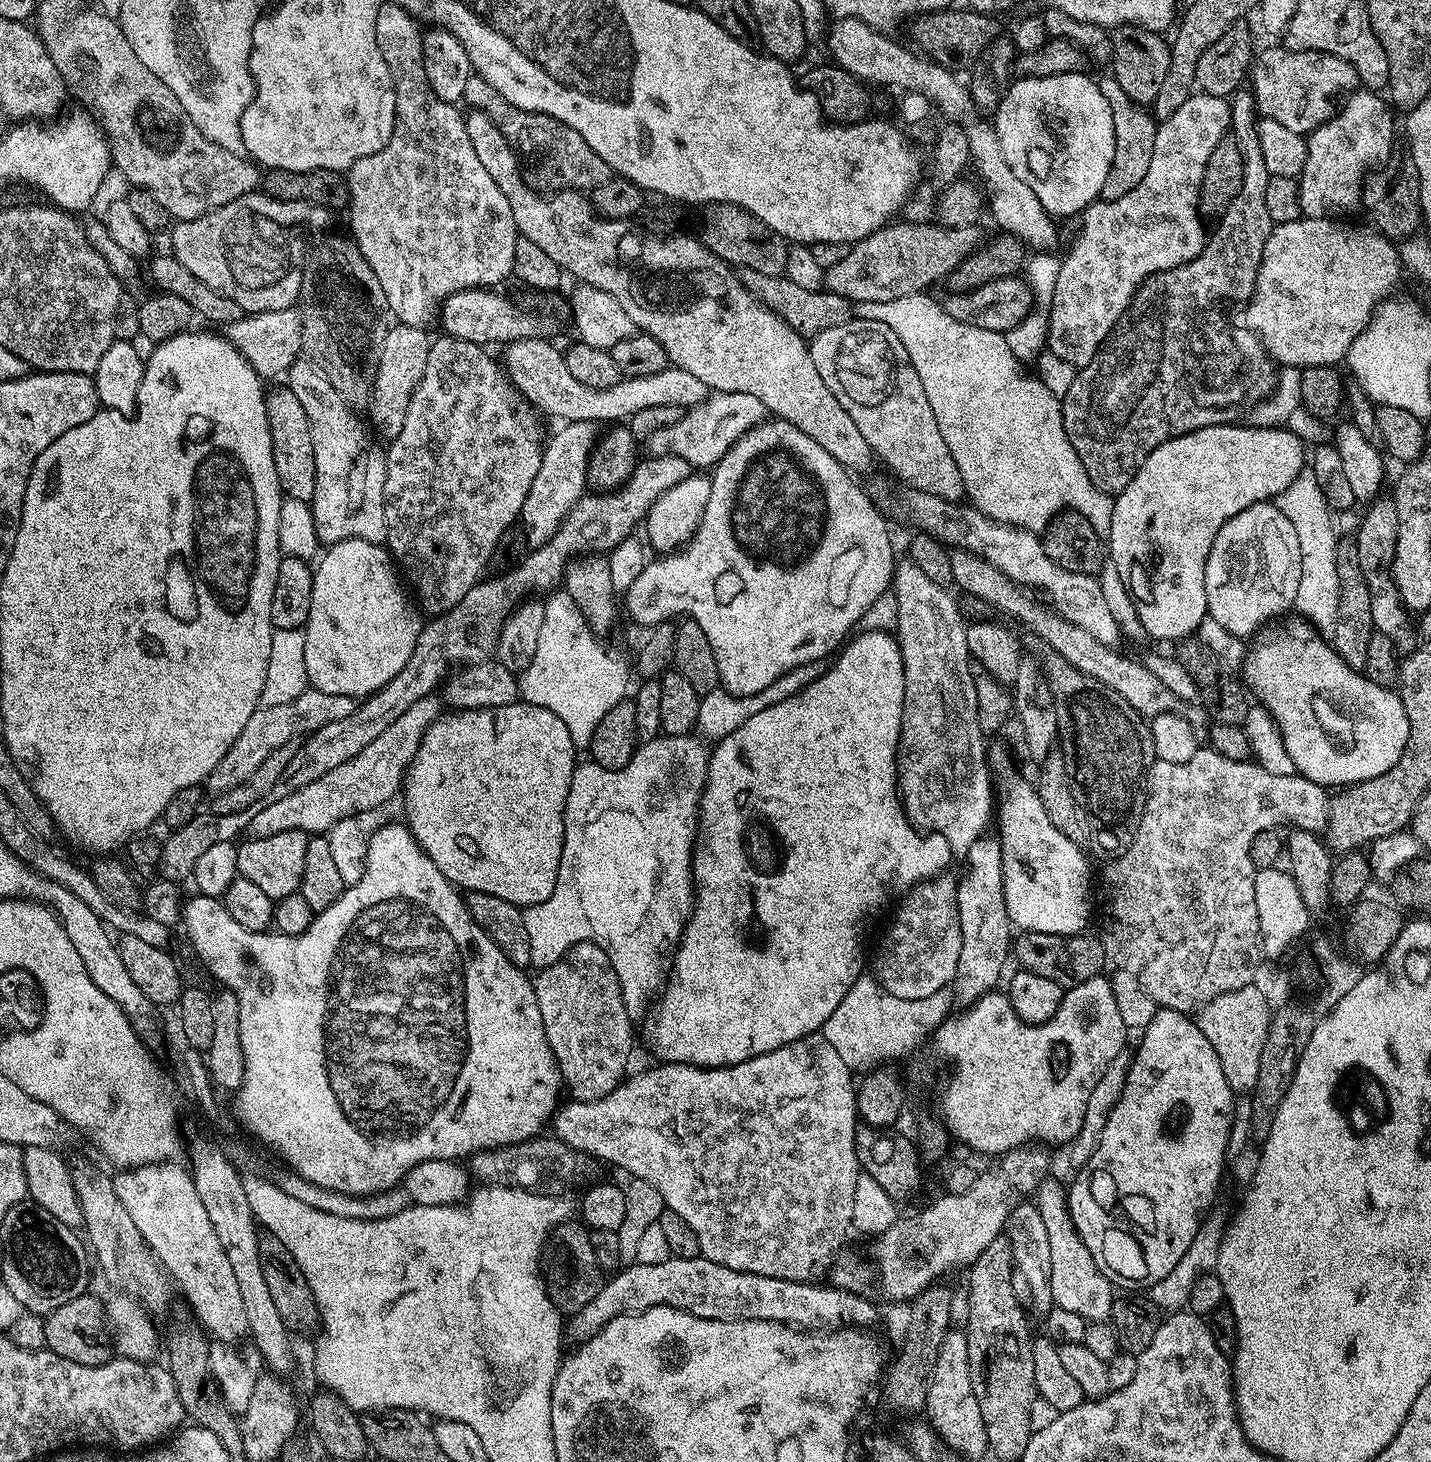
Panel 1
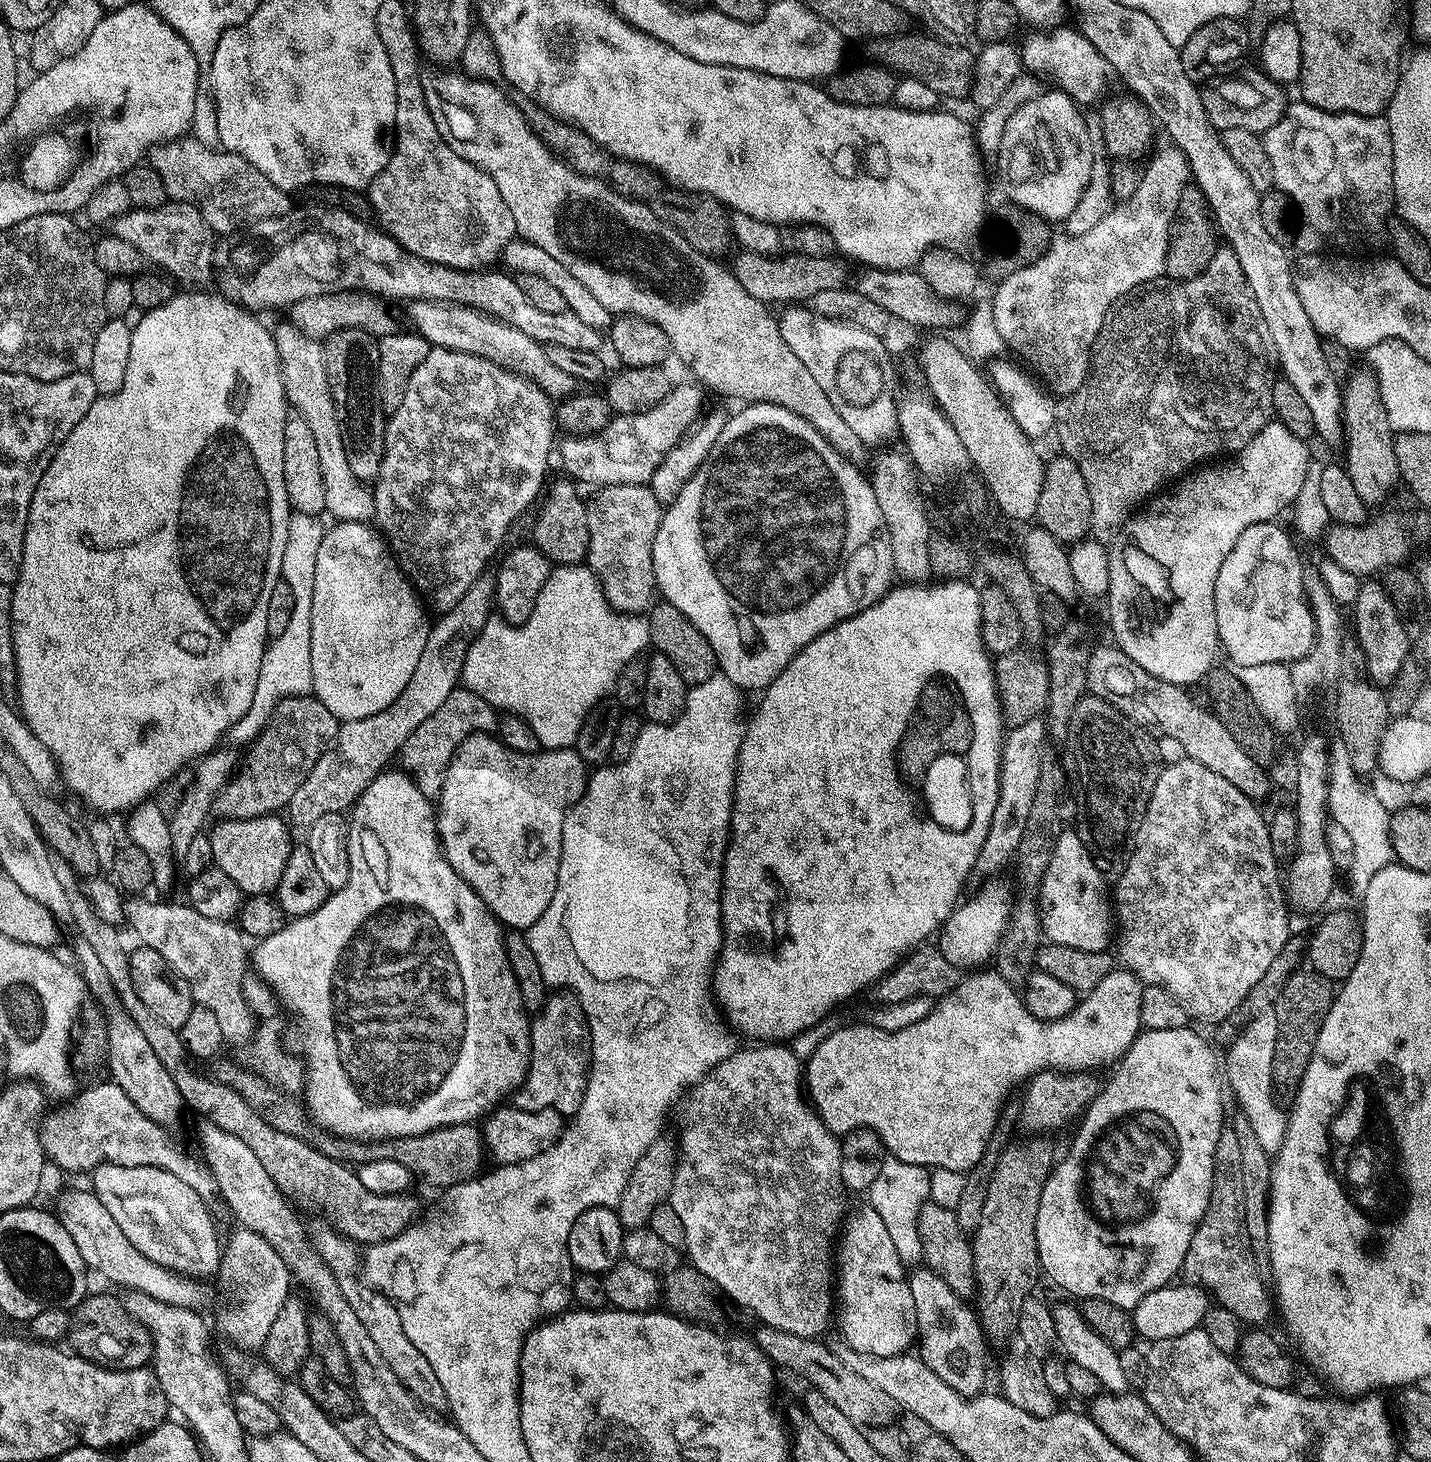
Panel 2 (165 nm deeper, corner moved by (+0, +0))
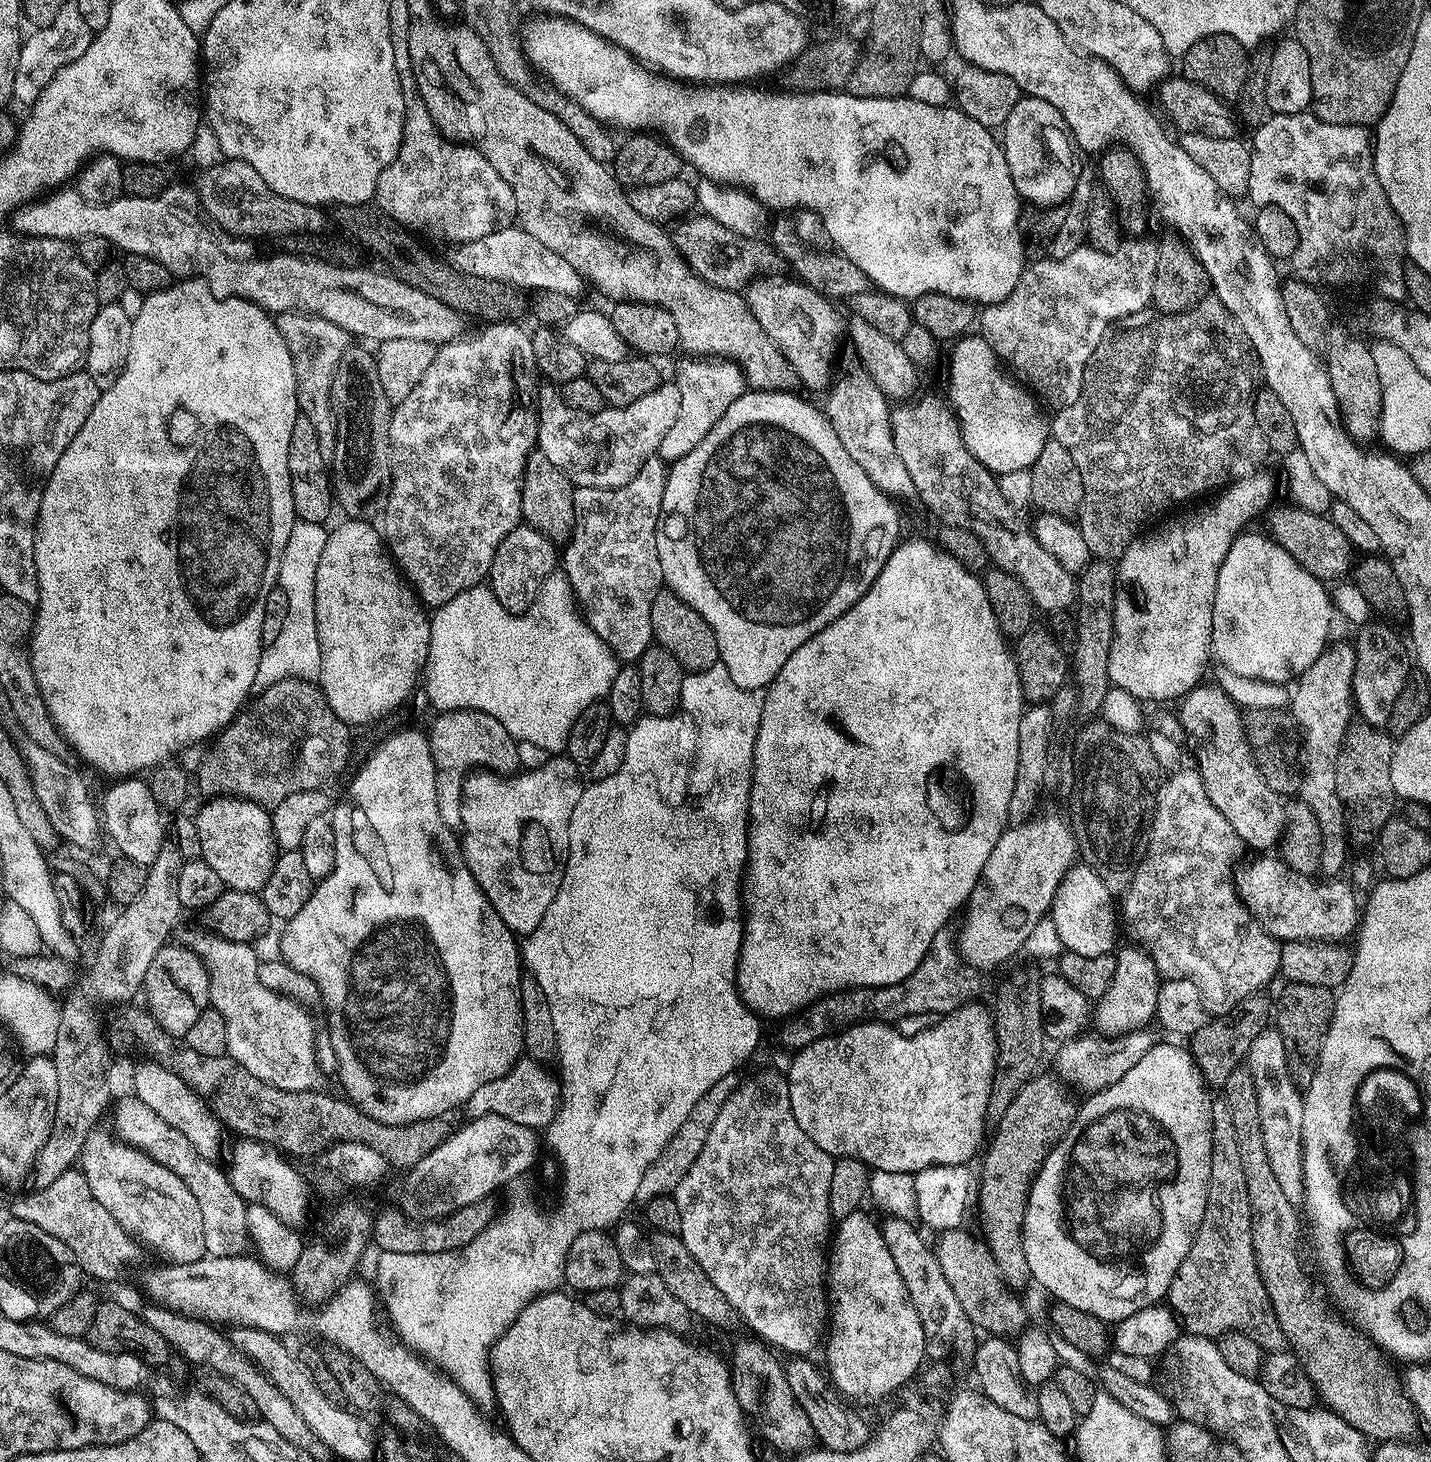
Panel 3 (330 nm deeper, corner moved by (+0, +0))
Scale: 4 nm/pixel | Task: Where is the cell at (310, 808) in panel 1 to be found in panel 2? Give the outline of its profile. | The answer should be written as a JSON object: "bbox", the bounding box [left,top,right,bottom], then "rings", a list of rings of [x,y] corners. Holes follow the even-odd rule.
{"bbox":[398,686,498,798],"rings":[[[458,686],[450,698],[446,698],[446,702],[442,702],[442,706],[438,706],[438,710],[434,710],[434,714],[430,714],[430,718],[426,718],[426,722],[422,722],[422,726],[418,726],[410,738],[406,738],[398,753],[399,767],[407,772],[422,794],[430,798],[439,797],[444,776],[461,742],[473,732],[493,733],[497,726],[498,714],[493,706],[470,689]]]}

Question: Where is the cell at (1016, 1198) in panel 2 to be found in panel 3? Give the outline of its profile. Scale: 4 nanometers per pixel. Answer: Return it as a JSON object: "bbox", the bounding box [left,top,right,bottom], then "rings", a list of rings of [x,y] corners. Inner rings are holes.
{"bbox":[978,1074,1078,1290],"rings":[[[1036,1074],[1019,1090],[1006,1114],[991,1133],[984,1156],[984,1174],[978,1178],[980,1212],[984,1215],[983,1241],[994,1254],[1002,1278],[1013,1290],[1029,1283],[1030,1266],[1024,1249],[1024,1210],[1032,1181],[1040,1173],[1050,1150],[1068,1133],[1075,1120],[1078,1100],[1072,1097],[1067,1083],[1059,1075]]]}

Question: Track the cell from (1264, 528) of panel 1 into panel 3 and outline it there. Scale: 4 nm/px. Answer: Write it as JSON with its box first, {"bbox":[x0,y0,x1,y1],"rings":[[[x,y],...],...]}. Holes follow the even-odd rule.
{"bbox":[1211,531,1332,684],"rings":[[[1252,531],[1236,537],[1218,570],[1211,655],[1244,680],[1284,684],[1299,678],[1328,647],[1332,597],[1325,581],[1296,565],[1275,540]]]}

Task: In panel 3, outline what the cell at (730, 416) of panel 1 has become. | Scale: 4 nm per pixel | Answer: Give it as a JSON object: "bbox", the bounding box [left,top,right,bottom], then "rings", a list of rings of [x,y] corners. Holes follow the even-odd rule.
{"bbox":[534,382,682,488],"rings":[[[551,382],[541,383],[534,396],[534,427],[538,451],[546,454],[562,474],[572,481],[577,488],[621,488],[642,470],[642,466],[651,456],[657,455],[662,446],[662,438],[670,431],[670,426],[678,418],[678,409],[682,397],[678,394],[678,386],[674,382],[662,382],[650,394],[638,398],[638,402],[630,402],[625,408],[605,406],[600,412],[579,412],[569,406],[560,397],[557,385]]]}

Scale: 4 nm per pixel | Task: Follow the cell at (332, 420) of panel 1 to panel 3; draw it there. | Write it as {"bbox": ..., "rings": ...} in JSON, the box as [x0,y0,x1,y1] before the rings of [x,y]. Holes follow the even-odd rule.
{"bbox":[274,312,350,450],"rings":[[[277,312],[274,319],[278,326],[278,334],[282,334],[286,350],[290,350],[290,358],[294,362],[299,415],[310,418],[314,431],[318,434],[318,446],[331,450],[336,446],[332,387],[336,364],[342,362],[342,358],[350,350],[348,332],[342,330],[342,326],[334,326],[334,322],[326,322],[326,318],[318,318],[305,312]]]}

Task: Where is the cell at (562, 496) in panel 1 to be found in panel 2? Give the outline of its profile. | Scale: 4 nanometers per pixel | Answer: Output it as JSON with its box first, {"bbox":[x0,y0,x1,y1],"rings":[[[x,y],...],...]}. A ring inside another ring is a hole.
{"bbox":[286,574,495,826],"rings":[[[485,574],[476,579],[474,586],[458,598],[456,605],[443,613],[437,624],[435,621],[429,627],[426,646],[418,657],[414,675],[406,682],[406,690],[402,690],[386,710],[378,710],[378,714],[370,714],[370,718],[341,723],[334,743],[324,749],[310,774],[306,774],[302,786],[294,790],[294,798],[290,798],[286,816],[293,825],[307,826],[322,818],[322,814],[347,813],[374,777],[385,771],[391,760],[393,763],[406,738],[410,738],[410,734],[414,734],[414,730],[418,730],[418,726],[422,726],[422,722],[426,722],[426,718],[430,718],[461,683],[466,654],[493,615],[495,598],[495,575]]]}

